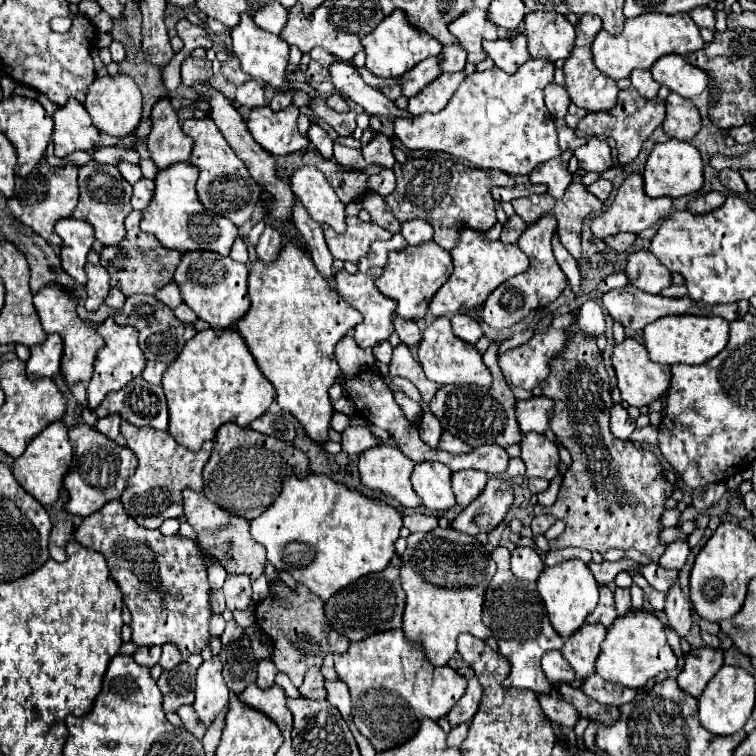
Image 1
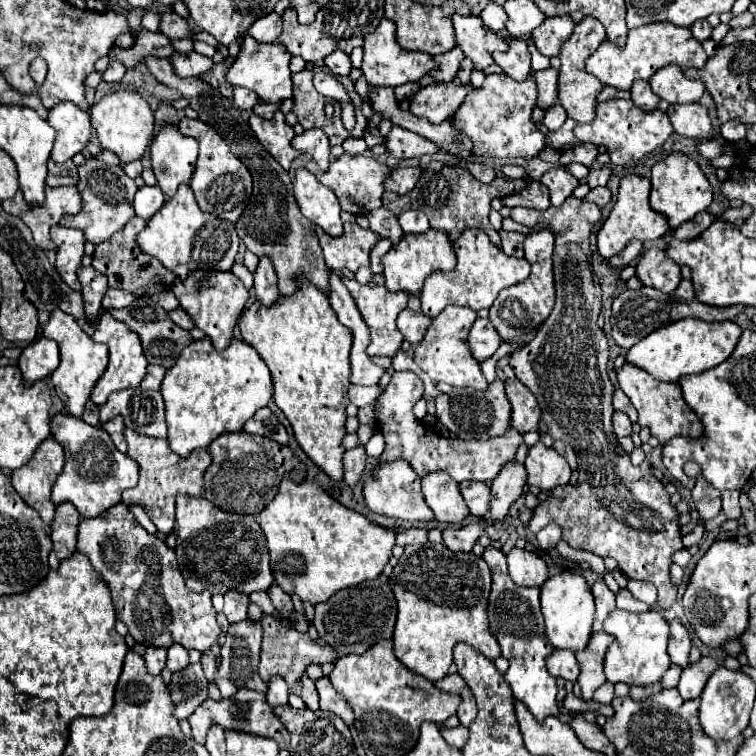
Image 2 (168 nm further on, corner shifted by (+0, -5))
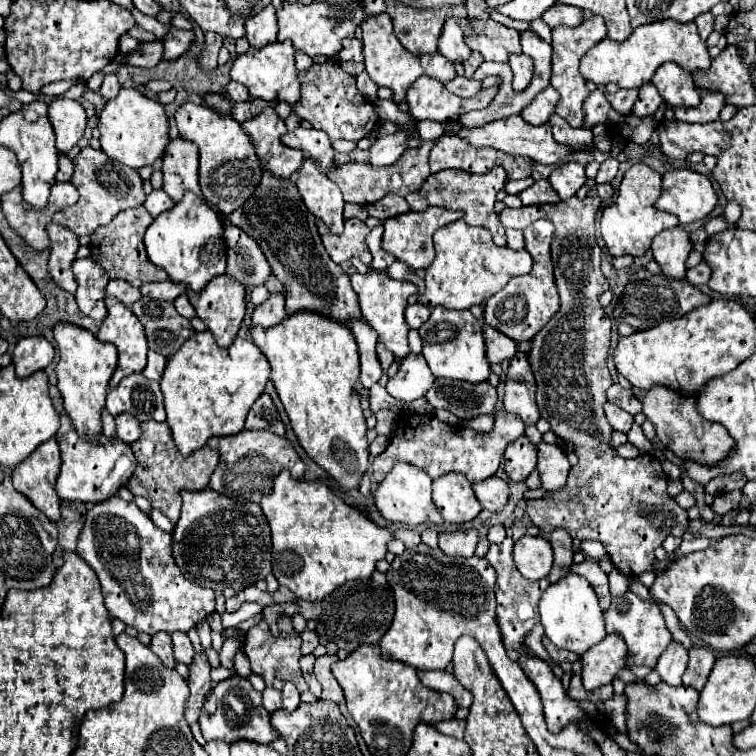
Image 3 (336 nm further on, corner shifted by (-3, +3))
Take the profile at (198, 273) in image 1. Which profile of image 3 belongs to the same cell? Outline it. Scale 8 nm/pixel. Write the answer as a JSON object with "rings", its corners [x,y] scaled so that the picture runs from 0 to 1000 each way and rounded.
{"rings":[[[292,364],[292,366],[282,366],[282,372],[276,372],[276,377],[271,377],[271,382],[266,382],[266,388],[258,390],[253,382],[247,382],[247,390],[250,390],[253,403],[261,411],[261,419],[282,440],[287,456],[303,459],[308,454],[308,448],[313,446],[313,438],[324,419],[324,403],[327,403],[324,382],[319,382],[319,377],[313,377],[313,372],[308,372],[308,366]]]}

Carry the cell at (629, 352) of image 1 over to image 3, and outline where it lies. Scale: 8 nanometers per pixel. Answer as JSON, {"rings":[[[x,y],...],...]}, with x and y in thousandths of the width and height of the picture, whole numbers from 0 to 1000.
{"rings":[[[864,509],[858,520],[843,520],[843,515],[835,517],[851,533],[851,549],[866,562],[874,586],[882,594],[888,594],[896,604],[914,604],[927,612],[943,615],[959,607],[962,599],[967,597],[970,591],[967,575],[951,560],[935,557],[925,549],[925,544],[919,541],[919,525],[901,525],[898,520],[890,520],[890,515],[880,515],[880,509]]]}

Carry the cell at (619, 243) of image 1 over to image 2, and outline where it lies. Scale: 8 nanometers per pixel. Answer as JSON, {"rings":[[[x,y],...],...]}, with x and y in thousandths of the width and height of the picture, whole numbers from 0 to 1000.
{"rings":[[[833,319],[825,327],[825,332],[817,335],[817,337],[812,337],[810,343],[804,343],[804,348],[810,353],[828,353],[828,351],[833,351],[847,337],[847,332],[849,332],[849,321],[847,319]]]}

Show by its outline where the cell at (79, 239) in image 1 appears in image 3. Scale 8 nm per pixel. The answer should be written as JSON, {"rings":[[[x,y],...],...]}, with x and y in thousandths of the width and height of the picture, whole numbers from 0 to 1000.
{"rings":[[[65,295],[62,306],[65,306],[65,316],[67,316],[65,361],[81,382],[99,388],[102,369],[97,366],[94,351],[99,345],[102,329],[104,329],[104,313],[97,311],[97,306],[91,306],[75,295]]]}

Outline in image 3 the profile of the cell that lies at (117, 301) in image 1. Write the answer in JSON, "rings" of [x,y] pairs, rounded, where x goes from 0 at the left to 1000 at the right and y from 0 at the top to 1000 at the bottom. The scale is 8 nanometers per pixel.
{"rings":[[[147,369],[139,385],[142,385],[142,390],[147,390],[147,393],[157,396],[160,401],[165,401],[168,406],[173,406],[179,398],[187,396],[184,382],[176,380],[176,377],[171,377],[168,372],[160,372],[160,369]]]}

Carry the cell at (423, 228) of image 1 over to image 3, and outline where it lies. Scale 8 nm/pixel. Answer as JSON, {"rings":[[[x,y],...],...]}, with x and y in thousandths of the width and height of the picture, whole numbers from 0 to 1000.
{"rings":[[[541,255],[536,263],[538,263],[538,269],[541,269],[541,274],[546,279],[562,279],[567,274],[567,269],[562,266],[562,261],[557,261],[554,255]]]}

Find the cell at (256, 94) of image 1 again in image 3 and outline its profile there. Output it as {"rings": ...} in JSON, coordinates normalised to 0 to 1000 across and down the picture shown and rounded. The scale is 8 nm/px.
{"rings":[[[306,107],[300,112],[300,126],[306,134],[329,134],[329,120],[313,107]]]}

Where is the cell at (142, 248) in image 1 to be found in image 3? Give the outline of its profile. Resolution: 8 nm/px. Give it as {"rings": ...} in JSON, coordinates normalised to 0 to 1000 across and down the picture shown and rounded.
{"rings":[[[179,274],[179,276],[160,279],[144,298],[128,303],[120,311],[120,321],[118,321],[120,340],[144,361],[147,369],[165,369],[176,380],[187,380],[189,374],[197,374],[197,372],[221,369],[221,361],[213,358],[208,351],[202,351],[192,335],[189,308],[200,298],[200,292],[202,287],[194,282],[192,274]]]}

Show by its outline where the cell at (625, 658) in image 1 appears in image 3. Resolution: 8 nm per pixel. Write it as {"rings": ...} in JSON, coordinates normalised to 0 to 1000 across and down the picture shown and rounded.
{"rings":[[[829,782],[821,790],[811,790],[808,803],[800,808],[800,829],[803,829],[803,837],[819,837],[827,845],[829,872],[840,874],[840,880],[856,880],[856,882],[869,880],[869,869],[890,848],[869,800],[845,792],[835,782]]]}

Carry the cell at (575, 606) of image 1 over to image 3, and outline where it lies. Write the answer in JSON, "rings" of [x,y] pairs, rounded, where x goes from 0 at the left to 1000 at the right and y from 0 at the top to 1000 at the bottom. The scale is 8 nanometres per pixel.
{"rings":[[[761,758],[742,763],[737,771],[726,774],[726,779],[721,779],[713,795],[713,813],[726,848],[739,858],[761,861],[763,866],[771,866],[779,856],[790,853],[803,840],[798,808],[792,806],[792,795],[784,784],[784,776],[779,774],[779,769],[774,769],[774,763],[766,763]]]}

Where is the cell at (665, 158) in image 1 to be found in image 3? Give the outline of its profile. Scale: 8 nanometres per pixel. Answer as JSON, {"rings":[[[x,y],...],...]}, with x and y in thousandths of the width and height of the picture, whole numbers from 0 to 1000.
{"rings":[[[890,224],[877,229],[874,261],[866,274],[898,287],[901,295],[933,290],[948,271],[946,250],[938,234],[914,224]]]}

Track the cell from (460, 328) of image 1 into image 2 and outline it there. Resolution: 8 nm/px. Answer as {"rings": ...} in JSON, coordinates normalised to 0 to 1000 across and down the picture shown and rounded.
{"rings":[[[630,422],[627,425],[627,430],[622,435],[622,443],[619,443],[619,456],[624,462],[624,470],[632,478],[648,475],[656,467],[656,462],[661,459],[661,454],[664,454],[664,448],[651,435],[646,422]]]}

